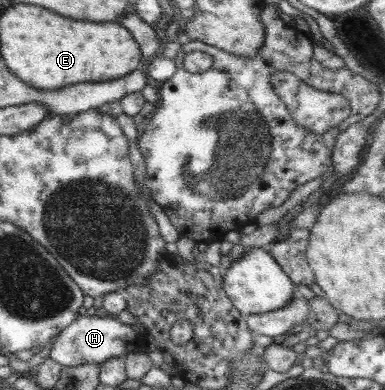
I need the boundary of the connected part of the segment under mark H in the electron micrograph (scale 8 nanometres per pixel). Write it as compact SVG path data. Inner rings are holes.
M89 311L57 334L49 358L66 367L76 367L83 363L98 363L100 366L112 357L125 356L128 353L126 347L135 335L130 325L120 322L115 316L100 317Z

